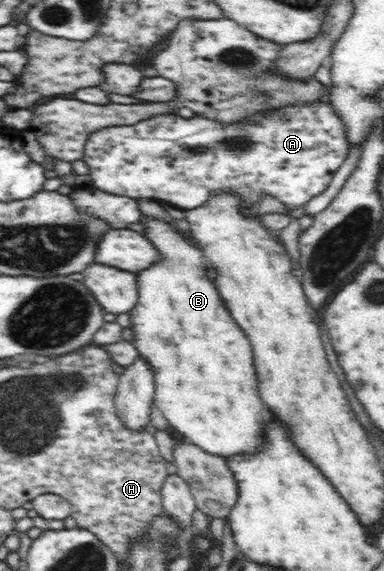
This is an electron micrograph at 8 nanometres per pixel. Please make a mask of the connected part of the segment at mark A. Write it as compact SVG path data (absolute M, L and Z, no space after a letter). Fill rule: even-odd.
M322 103L287 104L271 117L255 115L251 121L220 123L205 116L179 117L178 113L155 115L131 125L105 126L101 135L93 135L85 163L91 185L109 194L131 199L159 200L185 211L205 206L218 192L241 195L255 203L259 193L271 193L291 209L325 191L337 168L349 155L347 128L335 107Z

